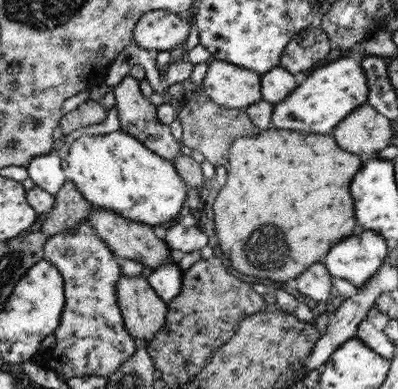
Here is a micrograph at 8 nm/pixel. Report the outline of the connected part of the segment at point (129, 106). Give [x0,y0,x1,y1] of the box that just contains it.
[113,75,182,163]

